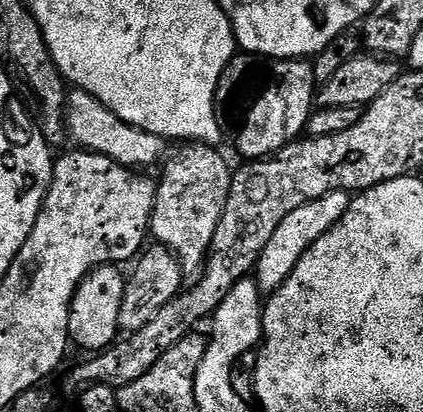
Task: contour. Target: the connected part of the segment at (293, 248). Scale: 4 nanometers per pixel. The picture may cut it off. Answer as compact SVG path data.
M338 190L308 205L302 205L301 208L285 216L280 227L273 232L269 244L265 246L255 269L255 279L260 293L270 296L283 286L285 280L292 274L293 268L300 262L301 256L343 218L351 199L348 191Z

